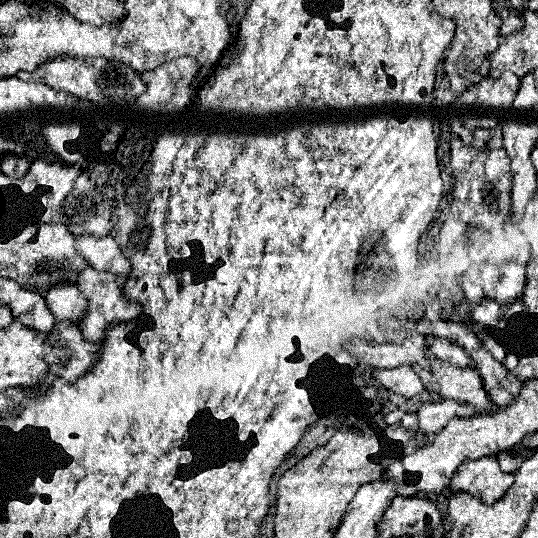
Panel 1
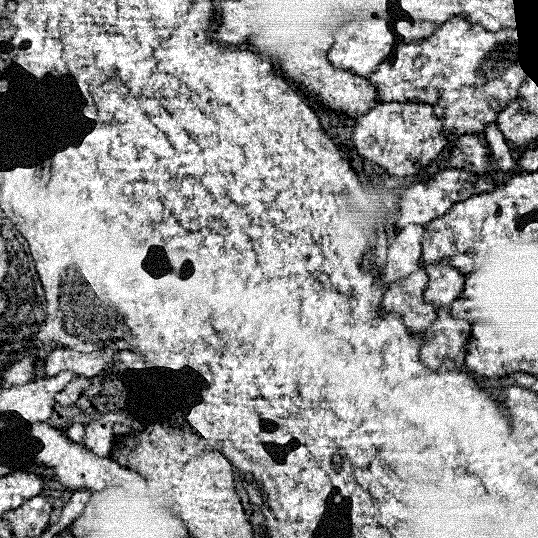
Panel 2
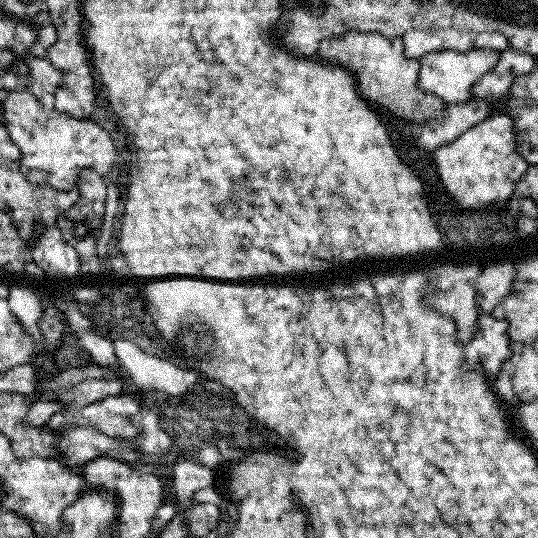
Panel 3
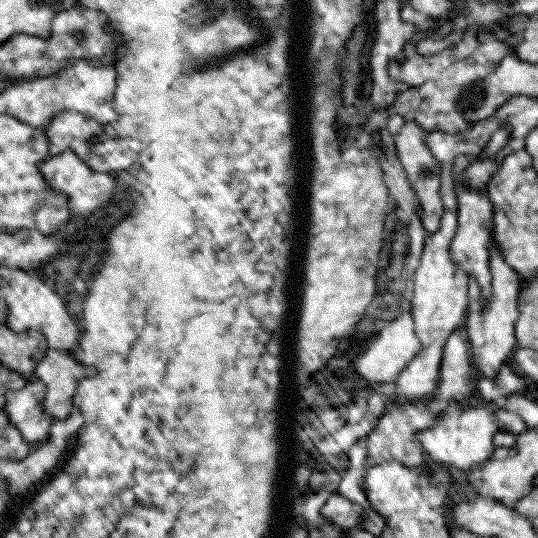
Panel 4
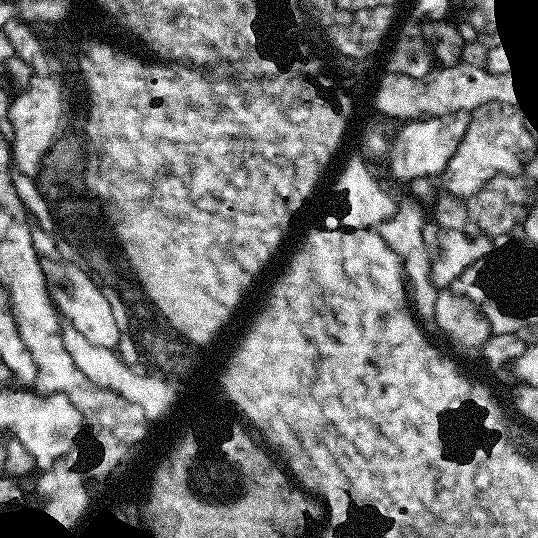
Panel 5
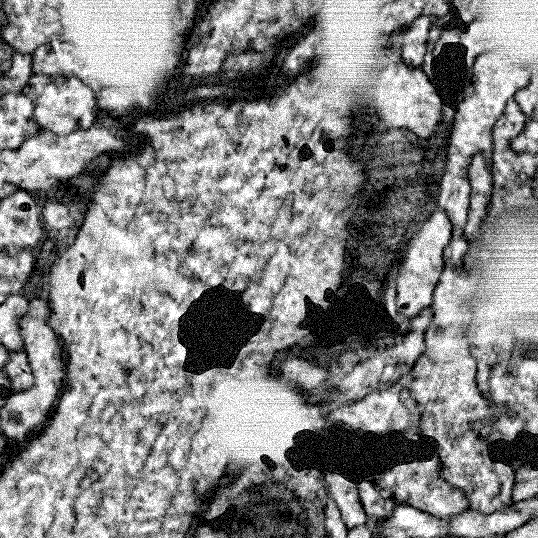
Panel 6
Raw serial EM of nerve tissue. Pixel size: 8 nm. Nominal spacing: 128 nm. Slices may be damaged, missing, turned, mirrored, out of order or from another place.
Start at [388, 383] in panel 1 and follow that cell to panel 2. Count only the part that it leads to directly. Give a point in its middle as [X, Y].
[67, 397]

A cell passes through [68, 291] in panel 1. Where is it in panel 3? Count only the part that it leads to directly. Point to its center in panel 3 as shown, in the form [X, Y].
[494, 281]

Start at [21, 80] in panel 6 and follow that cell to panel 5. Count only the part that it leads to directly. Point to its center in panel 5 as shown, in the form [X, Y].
[443, 35]

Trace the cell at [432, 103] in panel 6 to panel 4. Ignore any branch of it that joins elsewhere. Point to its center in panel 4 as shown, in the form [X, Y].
[423, 170]

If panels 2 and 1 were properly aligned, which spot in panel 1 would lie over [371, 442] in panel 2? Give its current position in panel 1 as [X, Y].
[155, 445]

